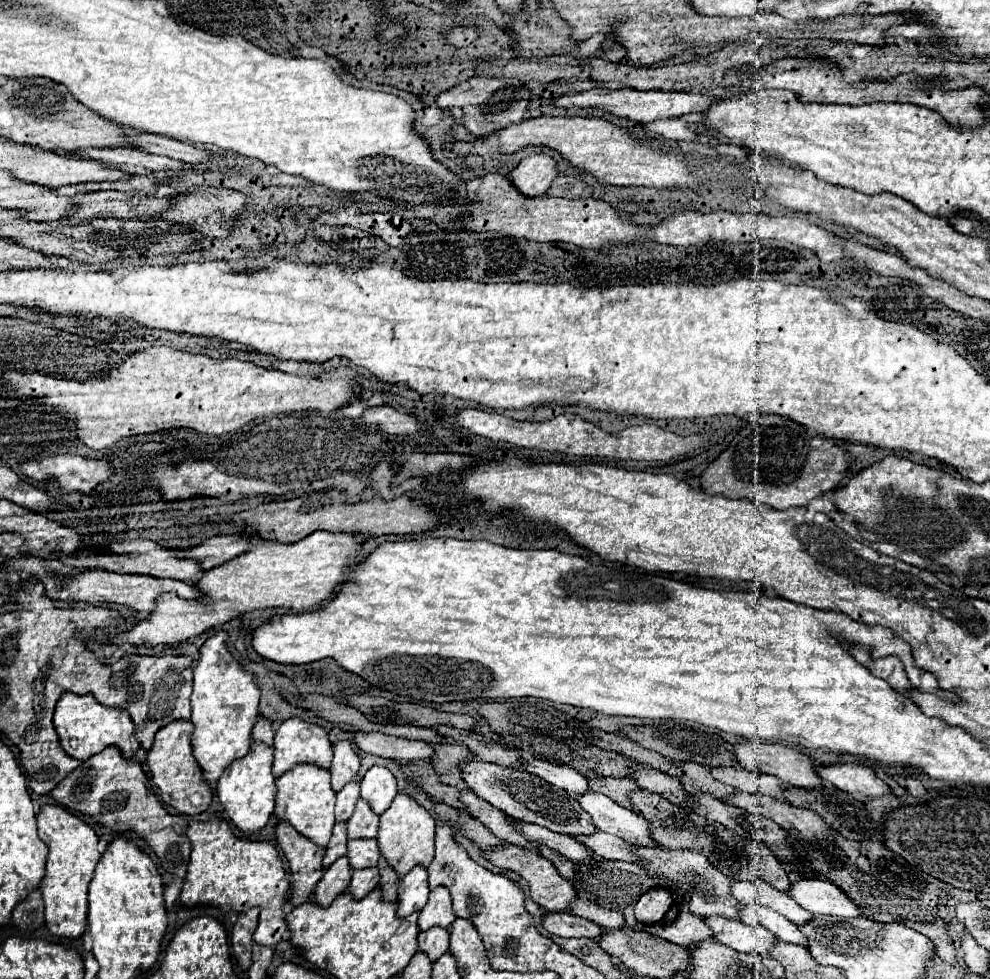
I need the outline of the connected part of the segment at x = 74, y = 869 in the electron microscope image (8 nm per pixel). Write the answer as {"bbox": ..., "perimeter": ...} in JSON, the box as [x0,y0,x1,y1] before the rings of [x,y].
{"bbox":[37,805,101,937],"perimeter":[[[59,805],[41,807],[41,811],[37,813],[37,829],[39,839],[49,847],[45,877],[41,879],[45,923],[51,935],[79,937],[87,927],[87,887],[93,877],[93,869],[101,857],[97,849],[99,837],[89,823]]]}

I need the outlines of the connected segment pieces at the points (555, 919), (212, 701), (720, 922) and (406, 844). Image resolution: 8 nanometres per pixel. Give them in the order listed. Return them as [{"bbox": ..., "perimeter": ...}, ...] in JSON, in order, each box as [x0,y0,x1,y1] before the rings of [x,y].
[{"bbox":[543,913,605,939],"perimeter":[[[547,913],[543,919],[543,927],[551,935],[559,935],[559,937],[601,939],[605,933],[605,927],[595,925],[593,921],[577,917],[573,913]]]},{"bbox":[191,631,259,783],"perimeter":[[[219,631],[209,637],[199,653],[197,665],[193,669],[193,695],[191,695],[191,723],[195,725],[193,733],[193,755],[203,769],[203,777],[209,783],[215,783],[221,773],[229,767],[229,763],[237,757],[243,757],[251,745],[251,729],[257,721],[257,705],[259,705],[259,687],[255,683],[255,675],[249,673],[229,651],[227,647],[229,633]]]},{"bbox":[705,917,779,955],"perimeter":[[[707,917],[705,923],[713,929],[715,941],[739,951],[739,953],[759,953],[771,955],[771,949],[779,939],[765,927],[751,927],[743,921],[729,921],[723,917]]]},{"bbox":[377,791,437,877],"perimeter":[[[399,791],[393,803],[389,805],[389,809],[381,815],[379,833],[377,833],[381,855],[389,861],[393,869],[397,869],[401,877],[409,873],[409,869],[413,869],[415,865],[427,867],[435,855],[435,829],[437,829],[437,823],[431,817],[431,813],[425,807],[421,807],[411,795],[407,795],[405,791]]]}]

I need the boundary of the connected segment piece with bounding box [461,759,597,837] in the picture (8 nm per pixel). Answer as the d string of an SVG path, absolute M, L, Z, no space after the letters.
M473 759L465 765L461 765L463 781L487 803L493 807L505 811L509 817L525 823L537 823L541 827L547 827L555 833L563 835L593 835L597 827L593 825L593 819L589 813L583 811L583 807L577 803L577 799L571 793L565 793L563 789L557 789L555 785L549 785L547 781L541 781L541 777L533 777L533 773L527 773L523 769L509 769L495 763L483 763L479 759Z

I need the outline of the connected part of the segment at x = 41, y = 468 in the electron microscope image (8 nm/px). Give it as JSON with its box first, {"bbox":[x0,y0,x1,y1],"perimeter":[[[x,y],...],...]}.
{"bbox":[23,455,111,493],"perimeter":[[[55,455],[41,461],[31,459],[23,465],[23,473],[27,477],[33,477],[37,481],[55,479],[65,493],[91,493],[97,483],[109,477],[109,469],[111,463],[107,459],[91,461],[81,455]]]}

